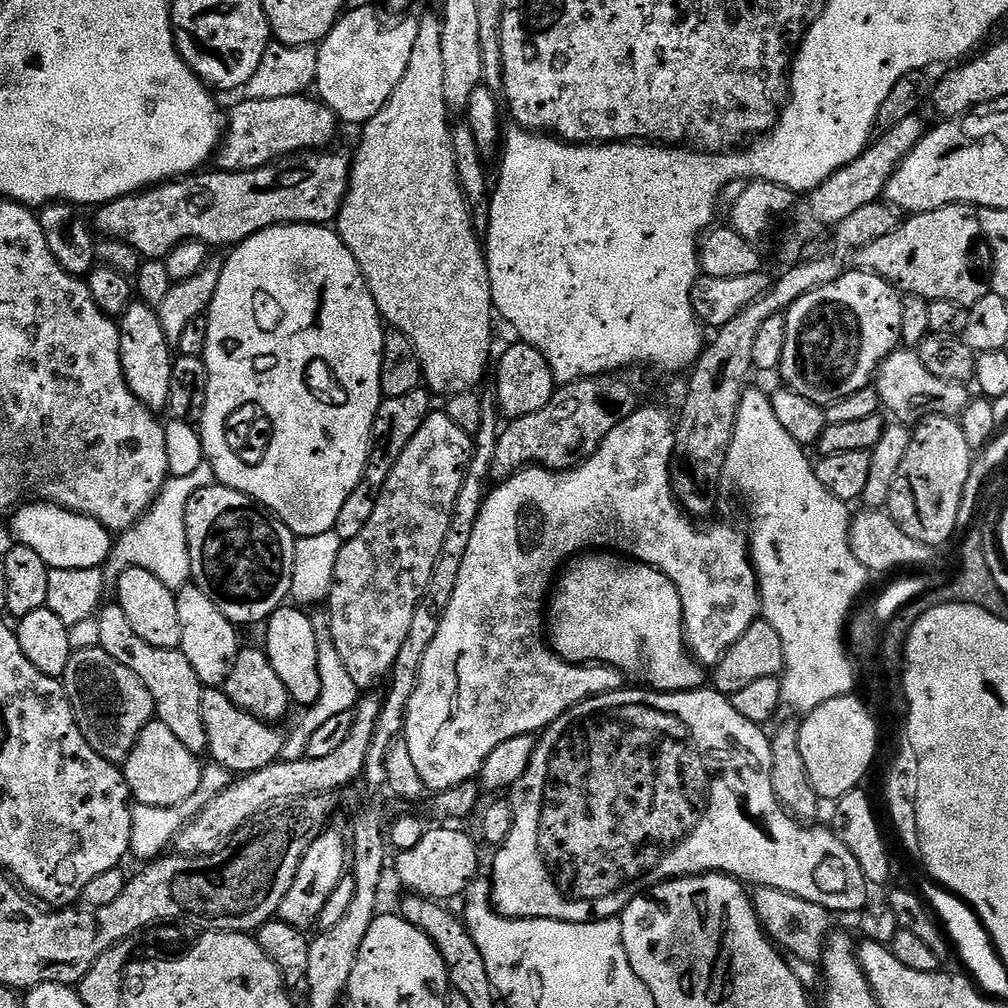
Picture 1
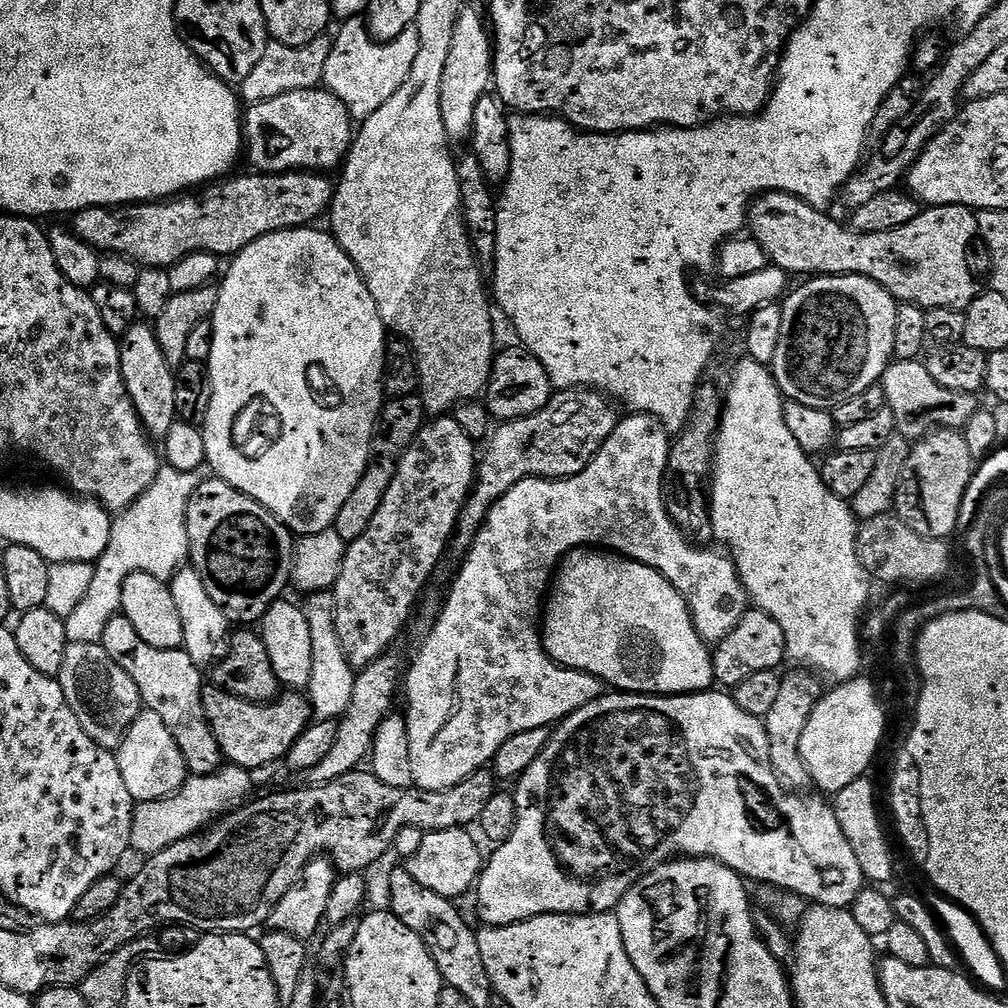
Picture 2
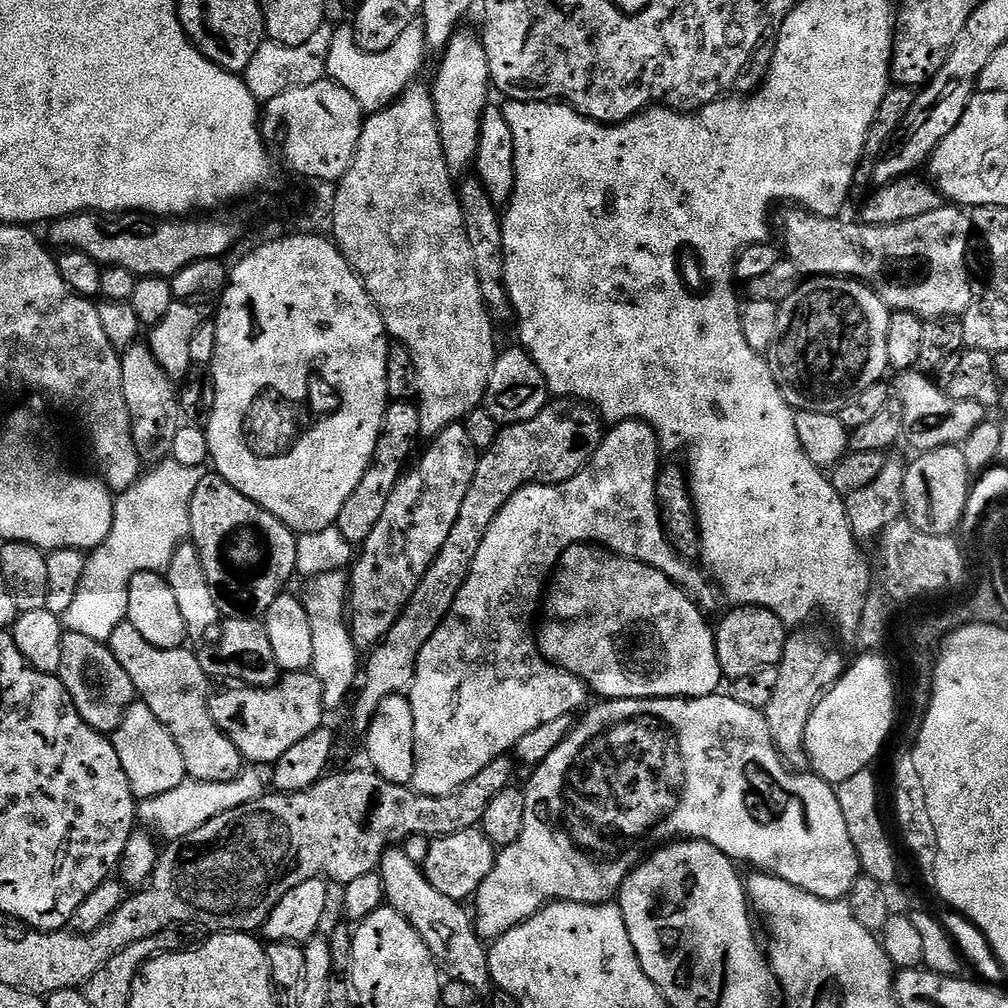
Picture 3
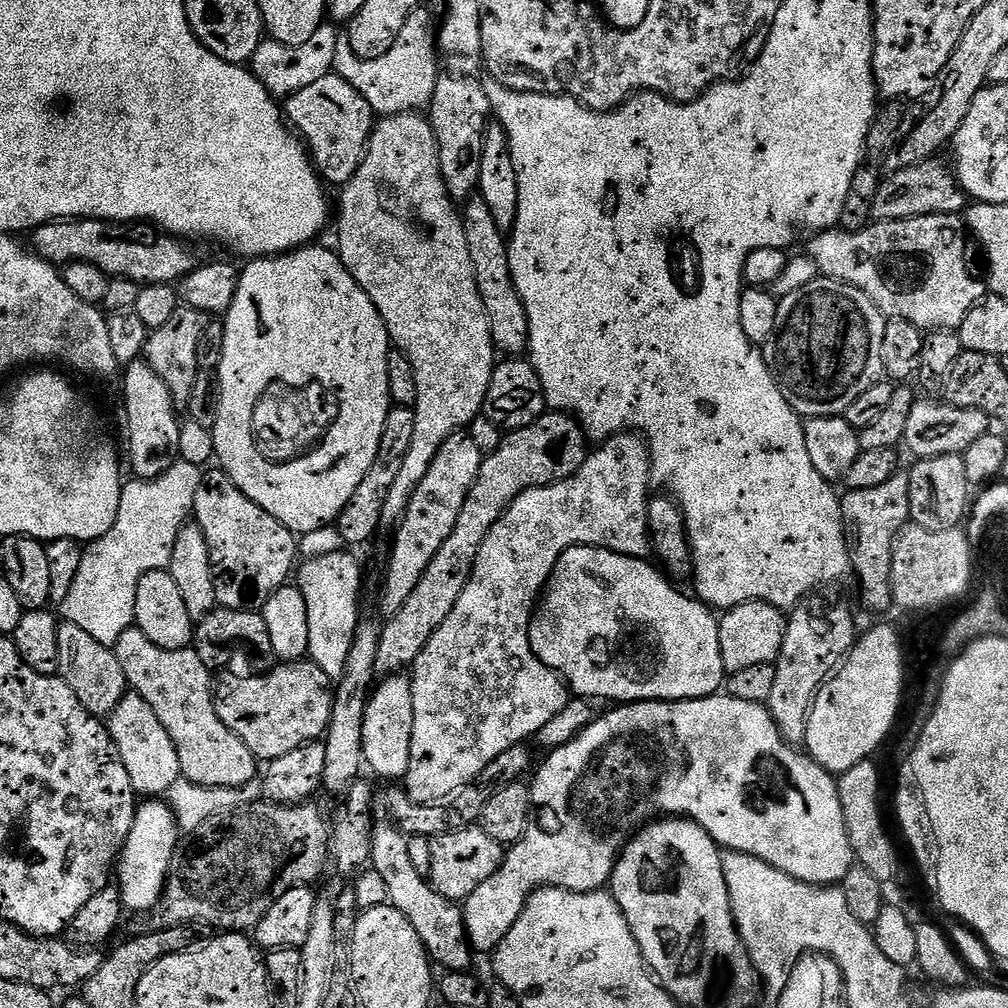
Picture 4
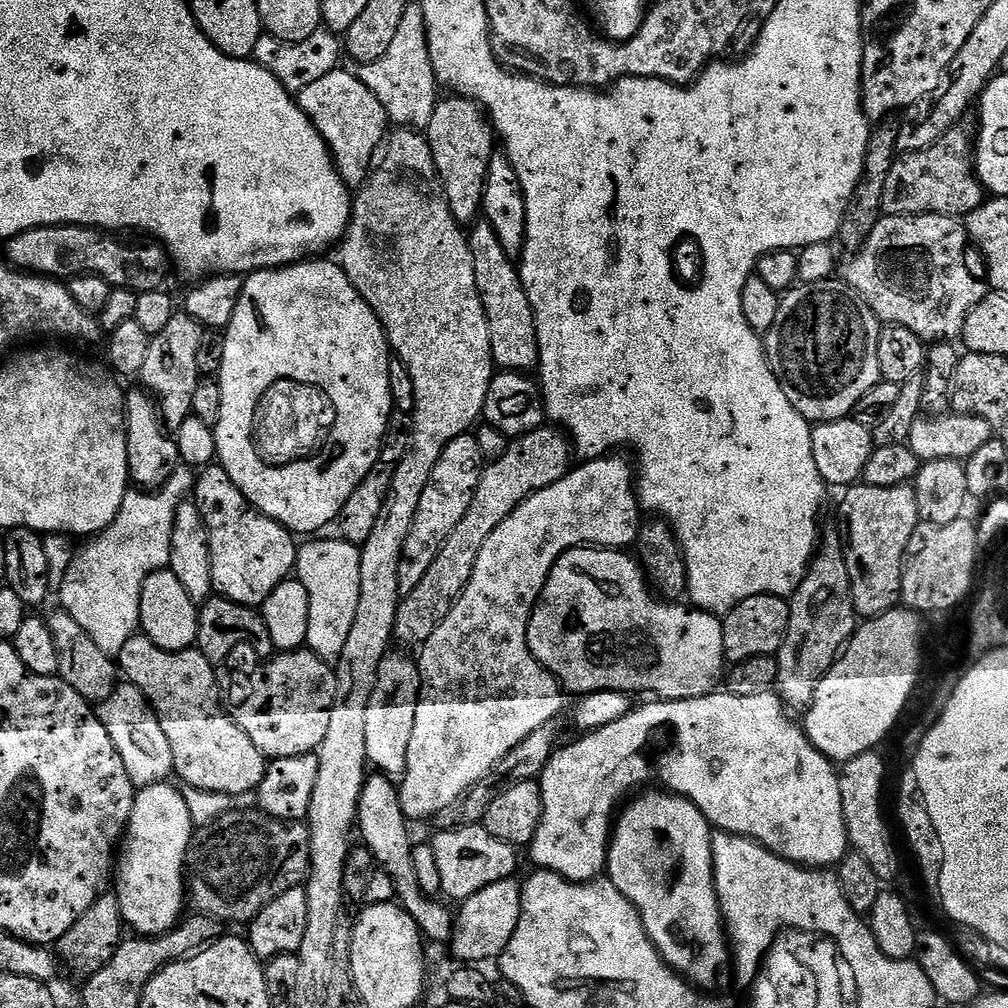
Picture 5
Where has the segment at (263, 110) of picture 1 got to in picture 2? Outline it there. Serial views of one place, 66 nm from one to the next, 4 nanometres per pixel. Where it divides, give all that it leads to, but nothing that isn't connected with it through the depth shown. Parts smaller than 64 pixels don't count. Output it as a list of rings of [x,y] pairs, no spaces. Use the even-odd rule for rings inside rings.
[[[323,86],[296,89],[273,100],[260,101],[251,105],[242,120],[242,136],[246,141],[246,160],[248,156],[249,162],[256,167],[253,169],[257,173],[307,170],[328,174],[331,173],[331,168],[339,169],[348,158],[348,152],[354,143],[354,118],[343,102]]]

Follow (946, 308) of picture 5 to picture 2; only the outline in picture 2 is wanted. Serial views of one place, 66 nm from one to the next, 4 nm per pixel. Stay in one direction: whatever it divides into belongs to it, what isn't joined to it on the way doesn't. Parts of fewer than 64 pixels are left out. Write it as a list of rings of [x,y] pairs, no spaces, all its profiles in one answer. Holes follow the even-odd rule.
[[[765,192],[763,196],[756,197],[752,202],[752,207],[748,210],[747,227],[750,229],[750,235],[753,240],[757,240],[762,246],[762,250],[766,250],[769,261],[775,267],[786,270],[793,277],[799,278],[815,278],[818,276],[865,276],[874,282],[878,282],[882,287],[892,295],[900,304],[916,304],[919,308],[925,310],[929,308],[958,308],[967,309],[972,300],[978,295],[978,287],[976,288],[976,280],[972,277],[972,272],[968,269],[968,247],[972,244],[972,239],[977,239],[978,229],[976,226],[977,213],[966,207],[965,204],[937,204],[935,206],[925,207],[918,214],[918,218],[914,218],[914,222],[910,222],[906,226],[898,226],[894,230],[886,230],[885,232],[853,232],[851,227],[839,224],[832,216],[827,216],[827,211],[810,206],[805,200],[800,200],[797,196],[791,196],[789,192]]]

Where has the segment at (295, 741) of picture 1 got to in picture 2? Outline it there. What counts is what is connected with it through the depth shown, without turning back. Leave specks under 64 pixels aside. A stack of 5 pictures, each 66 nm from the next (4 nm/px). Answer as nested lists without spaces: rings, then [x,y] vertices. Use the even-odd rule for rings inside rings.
[[[331,591],[311,593],[307,600],[308,604],[303,605],[303,610],[306,622],[310,622],[310,646],[314,646],[314,670],[310,670],[306,695],[316,720],[339,721],[344,715],[346,706],[350,706],[350,698],[354,695],[356,672],[342,650],[342,642],[338,642],[336,599],[332,597]]]

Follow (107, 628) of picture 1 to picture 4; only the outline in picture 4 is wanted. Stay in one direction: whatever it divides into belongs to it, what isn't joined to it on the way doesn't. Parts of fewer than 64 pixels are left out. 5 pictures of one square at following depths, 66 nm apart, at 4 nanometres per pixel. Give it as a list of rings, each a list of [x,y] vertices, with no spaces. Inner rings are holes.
[[[133,626],[118,638],[114,651],[129,689],[140,695],[158,714],[158,722],[166,726],[166,734],[170,734],[174,750],[178,750],[181,777],[206,788],[241,788],[257,779],[256,755],[218,718],[212,696],[213,673],[198,658],[195,647],[162,650]]]

